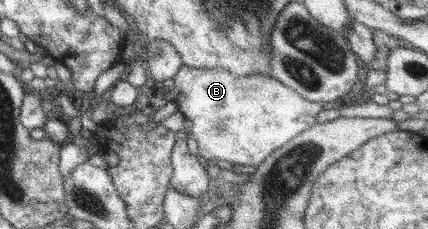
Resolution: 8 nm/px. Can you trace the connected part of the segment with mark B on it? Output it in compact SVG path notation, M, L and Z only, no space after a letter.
M181 65L177 69L177 72L173 75L173 84L174 90L179 91L175 99L177 103L177 110L181 112L186 121L186 131L187 135L195 140L197 143L197 154L196 156L203 161L204 163L211 161L213 163L218 162L220 165L232 166L232 165L241 165L241 166L254 166L256 167L269 153L273 152L277 147L283 146L288 140L291 140L294 136L297 136L303 130L309 128L313 123L315 123L315 116L319 110L323 108L322 103L309 102L304 98L301 98L301 95L293 92L288 86L277 82L277 79L272 79L269 76L260 75L259 73L253 73L249 75L233 75L225 69L201 69L199 67L190 67Z

